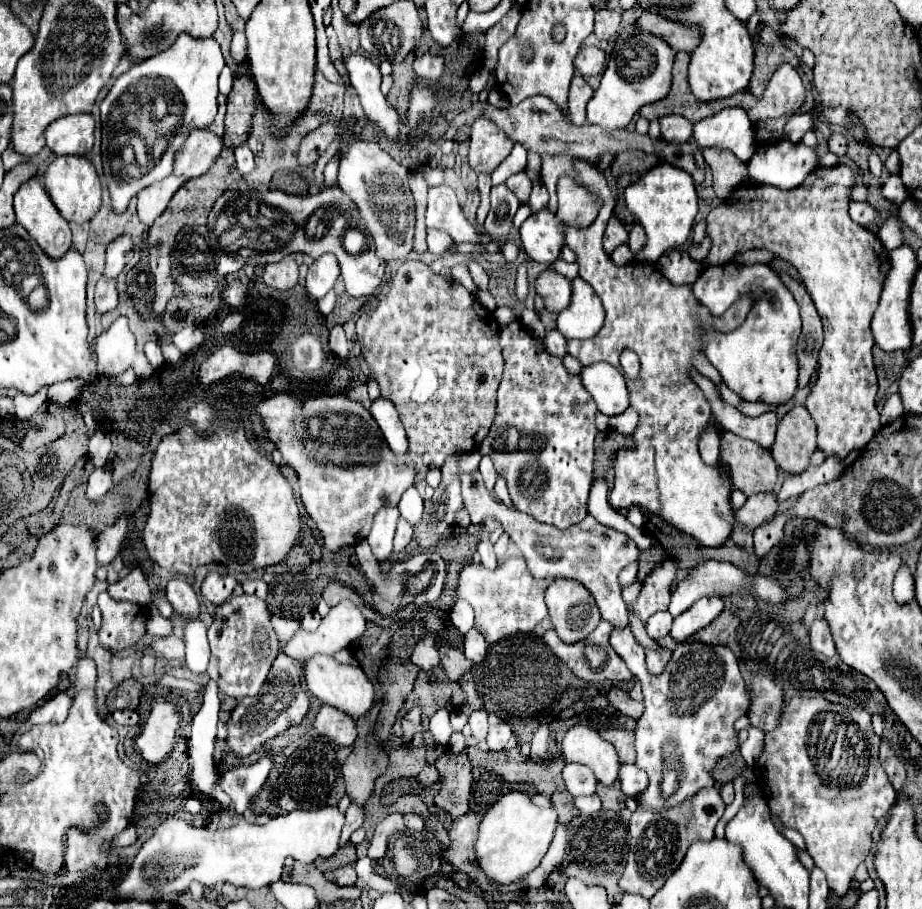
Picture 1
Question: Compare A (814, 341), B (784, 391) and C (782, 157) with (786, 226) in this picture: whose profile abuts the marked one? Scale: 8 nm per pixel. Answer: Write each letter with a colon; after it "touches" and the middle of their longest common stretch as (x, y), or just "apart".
A: touches (820, 317)
B: touches (718, 265)
C: touches (780, 188)

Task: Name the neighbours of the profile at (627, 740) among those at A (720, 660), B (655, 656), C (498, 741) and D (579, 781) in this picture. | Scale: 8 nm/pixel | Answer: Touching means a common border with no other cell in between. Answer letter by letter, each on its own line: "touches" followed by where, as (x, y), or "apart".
A: touches (634, 746)
B: apart
C: apart
D: apart

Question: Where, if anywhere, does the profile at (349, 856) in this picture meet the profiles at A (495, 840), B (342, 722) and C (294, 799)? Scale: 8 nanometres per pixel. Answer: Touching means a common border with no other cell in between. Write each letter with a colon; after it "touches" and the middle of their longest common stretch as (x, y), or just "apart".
A: apart
B: apart
C: apart

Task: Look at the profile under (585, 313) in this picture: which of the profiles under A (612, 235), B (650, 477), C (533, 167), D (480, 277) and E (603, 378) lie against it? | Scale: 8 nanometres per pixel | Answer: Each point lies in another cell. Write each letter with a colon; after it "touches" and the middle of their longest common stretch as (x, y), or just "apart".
A: apart
B: touches (601, 308)
C: apart
D: apart
E: apart

